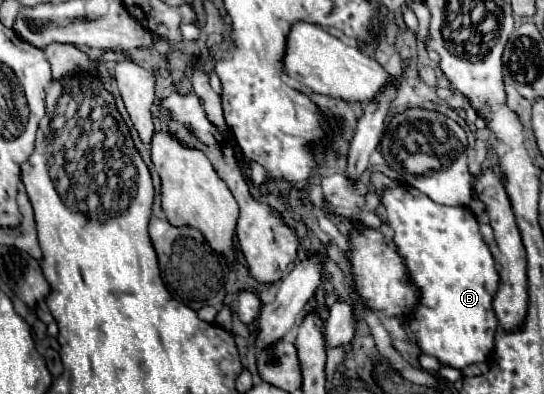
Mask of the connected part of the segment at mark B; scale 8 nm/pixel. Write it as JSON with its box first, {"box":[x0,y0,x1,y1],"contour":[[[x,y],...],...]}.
{"box":[382,186,500,370],"contour":[[[412,186],[384,190],[382,204],[394,228],[394,244],[420,288],[420,302],[406,326],[418,336],[422,352],[458,370],[488,360],[498,326],[492,298],[500,276],[470,208],[436,204]]]}

